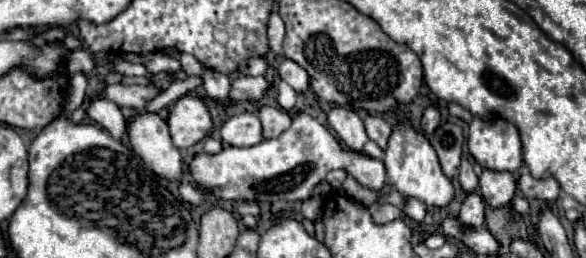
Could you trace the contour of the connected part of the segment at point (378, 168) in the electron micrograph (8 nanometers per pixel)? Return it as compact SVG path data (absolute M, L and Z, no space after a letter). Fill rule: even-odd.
M301 113L293 119L291 127L277 139L263 139L253 147L223 145L219 153L195 153L189 171L193 181L211 191L217 199L225 201L303 201L313 195L317 183L325 179L331 169L343 169L347 175L371 189L385 187L385 169L379 159L371 159L363 151L345 149L319 121Z

